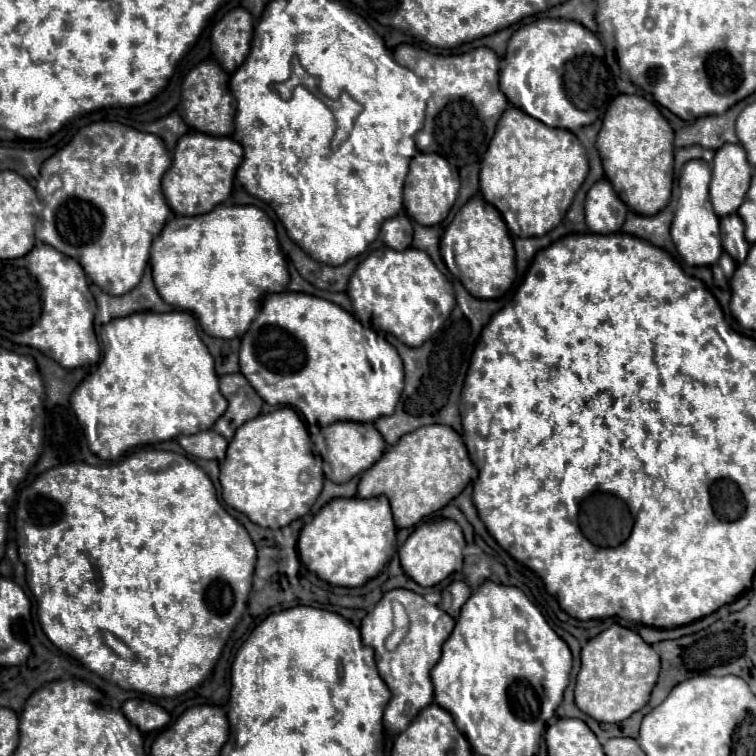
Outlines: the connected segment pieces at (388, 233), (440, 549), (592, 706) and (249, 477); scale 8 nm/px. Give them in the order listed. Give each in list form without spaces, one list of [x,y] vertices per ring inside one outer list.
[[[400,213],[400,215],[384,221],[380,237],[388,247],[392,247],[396,251],[408,249],[412,245],[412,223],[410,223],[408,215]]]
[[[438,519],[430,523],[422,523],[410,537],[408,541],[400,547],[400,565],[404,573],[414,579],[422,587],[432,587],[442,583],[448,575],[456,573],[462,569],[462,551],[464,551],[464,535],[462,529],[456,521],[452,519]]]
[[[614,623],[582,647],[582,667],[574,691],[576,705],[596,721],[620,723],[648,703],[658,671],[660,657],[652,645],[644,643],[636,631]]]
[[[292,407],[258,415],[242,425],[228,443],[226,461],[220,467],[222,499],[260,527],[280,529],[304,517],[322,491],[324,475],[318,465],[310,435]]]

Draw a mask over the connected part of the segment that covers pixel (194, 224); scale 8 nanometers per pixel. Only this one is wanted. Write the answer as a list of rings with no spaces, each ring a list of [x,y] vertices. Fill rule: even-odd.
[[[216,205],[210,213],[194,217],[174,217],[170,219],[160,237],[152,243],[150,251],[152,277],[158,295],[174,307],[194,313],[210,337],[234,339],[242,337],[266,295],[282,293],[288,287],[290,273],[284,253],[280,249],[277,232],[270,217],[254,205]]]

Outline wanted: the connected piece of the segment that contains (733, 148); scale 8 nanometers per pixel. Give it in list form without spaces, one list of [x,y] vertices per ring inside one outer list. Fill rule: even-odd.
[[[726,143],[716,149],[712,163],[710,199],[718,217],[736,213],[750,187],[750,165],[742,145]]]

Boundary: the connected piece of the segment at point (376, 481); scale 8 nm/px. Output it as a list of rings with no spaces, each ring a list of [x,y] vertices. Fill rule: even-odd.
[[[424,425],[414,433],[406,433],[398,445],[392,445],[380,461],[376,461],[358,483],[358,497],[386,495],[396,527],[412,527],[422,517],[446,507],[462,489],[473,483],[478,470],[470,461],[462,437],[448,425]]]

